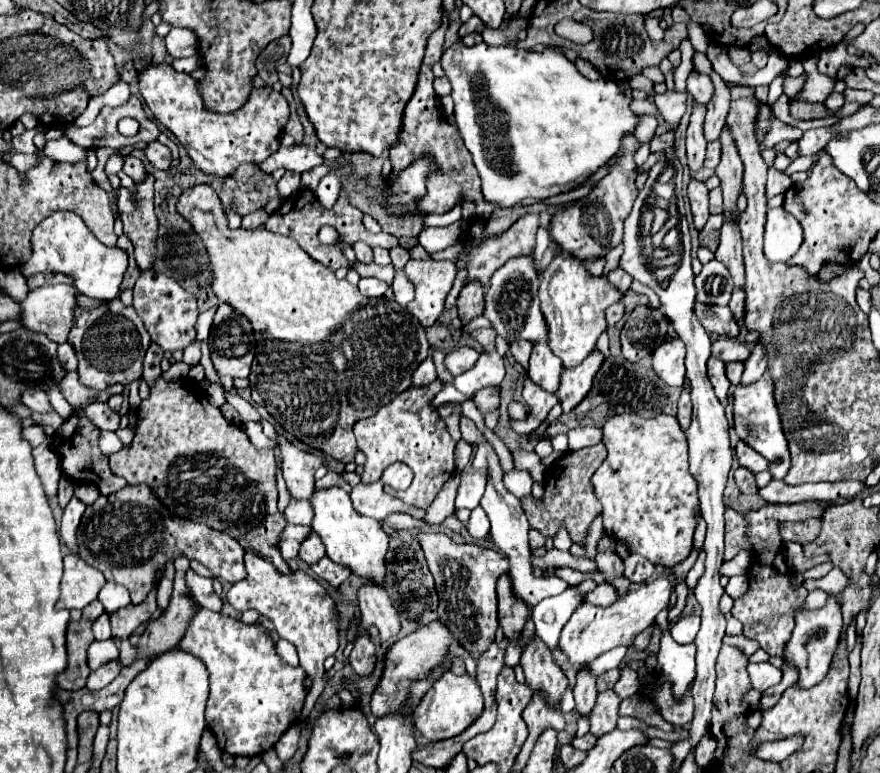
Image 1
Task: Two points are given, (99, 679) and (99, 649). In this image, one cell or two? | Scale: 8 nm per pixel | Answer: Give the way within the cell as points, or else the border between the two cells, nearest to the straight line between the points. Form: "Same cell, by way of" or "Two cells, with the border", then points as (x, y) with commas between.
Two cells, with the border (91, 671), (96, 671), (98, 670), (98, 668), (104, 667), (106, 664), (113, 663), (116, 660), (119, 660)

